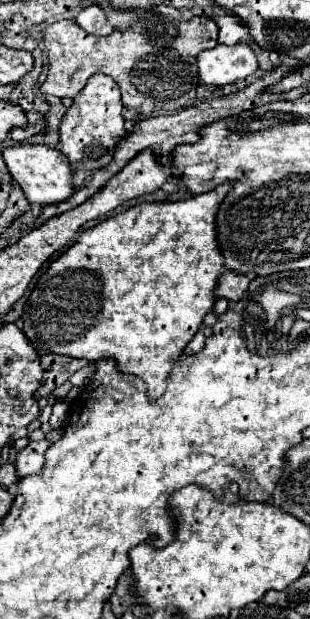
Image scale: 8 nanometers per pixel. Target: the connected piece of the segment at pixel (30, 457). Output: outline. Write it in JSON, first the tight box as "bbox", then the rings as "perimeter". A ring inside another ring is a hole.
{"bbox":[17,440,49,478],"perimeter":[[[39,440],[39,442],[29,442],[23,450],[17,452],[17,476],[19,478],[25,478],[29,474],[41,474],[41,468],[43,468],[43,454],[45,450],[49,448],[49,442],[47,440]]]}

